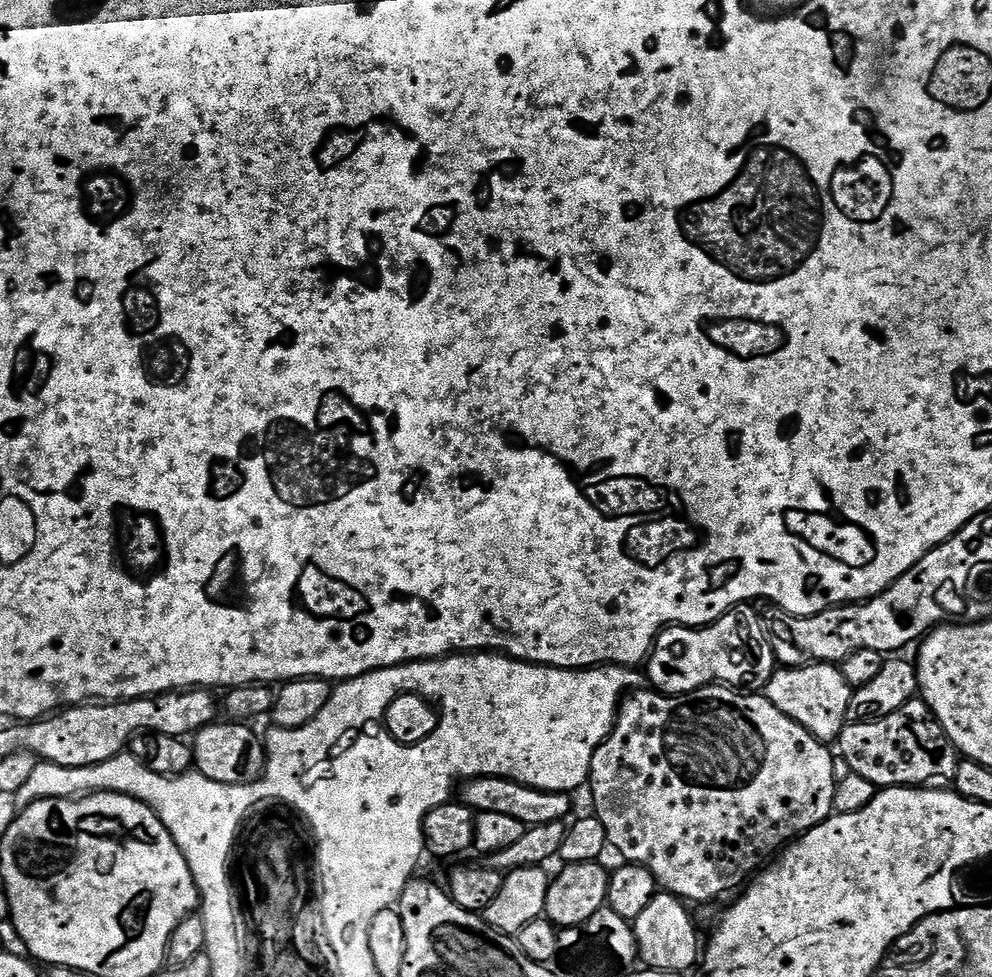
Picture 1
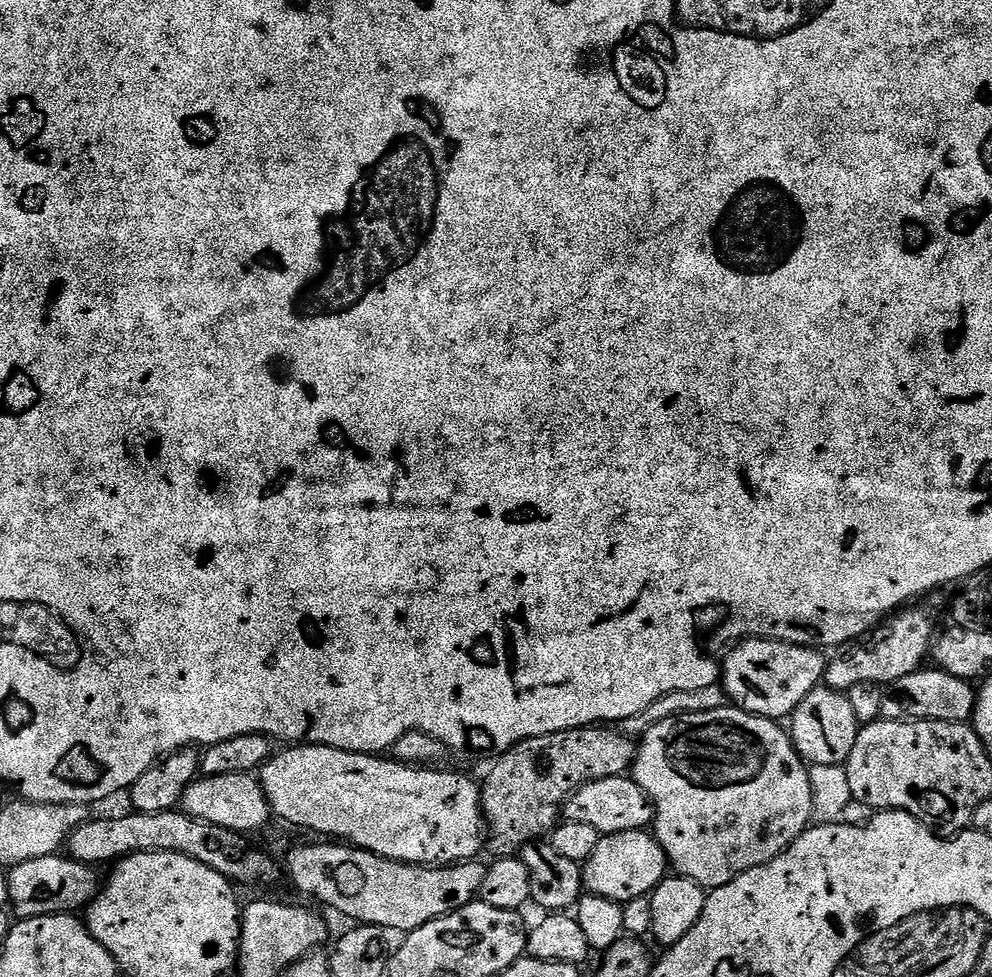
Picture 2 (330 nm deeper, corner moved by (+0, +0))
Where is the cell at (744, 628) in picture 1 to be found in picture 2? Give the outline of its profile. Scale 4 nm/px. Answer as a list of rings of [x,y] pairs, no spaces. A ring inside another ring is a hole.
[[[749,638],[741,640],[728,657],[722,660],[722,687],[727,699],[743,712],[761,716],[767,720],[777,722],[791,717],[792,712],[815,688],[821,687],[824,678],[826,656],[823,651],[807,648],[805,644],[787,644],[785,640],[765,640],[763,638]]]

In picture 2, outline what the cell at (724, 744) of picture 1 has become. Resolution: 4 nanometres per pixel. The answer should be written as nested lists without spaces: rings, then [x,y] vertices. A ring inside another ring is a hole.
[[[725,706],[718,710],[706,710],[702,714],[682,714],[671,716],[654,726],[646,735],[639,737],[636,749],[636,761],[632,763],[630,775],[632,779],[646,790],[646,794],[652,800],[652,806],[656,810],[656,819],[652,822],[651,831],[656,841],[662,846],[664,856],[668,859],[671,871],[677,876],[685,876],[687,880],[693,880],[705,890],[721,888],[726,882],[734,882],[738,874],[746,874],[746,870],[754,870],[754,866],[762,866],[778,854],[782,854],[793,844],[802,833],[807,832],[814,820],[812,810],[812,773],[809,765],[796,753],[792,745],[791,735],[780,729],[781,725],[775,720],[767,720],[761,716],[755,716],[735,706]]]

